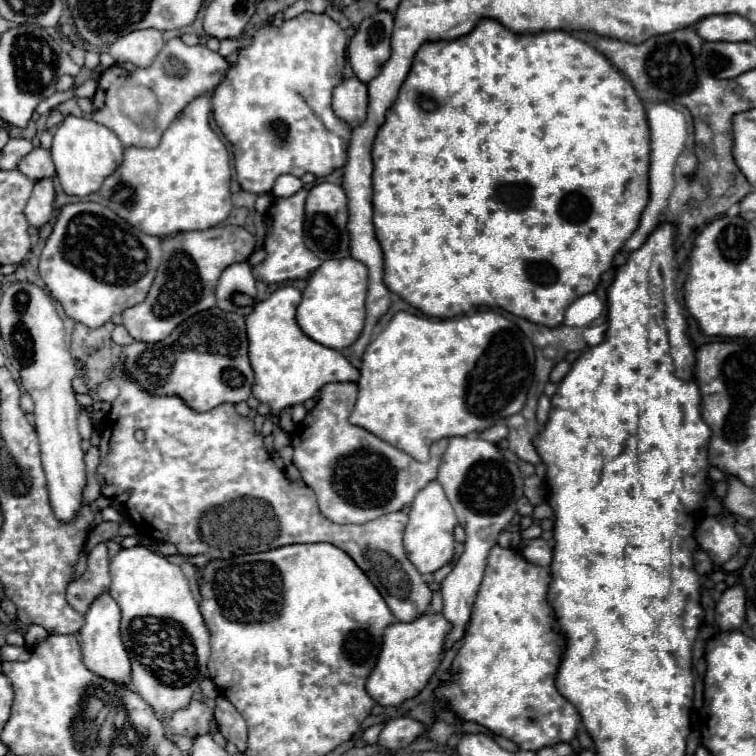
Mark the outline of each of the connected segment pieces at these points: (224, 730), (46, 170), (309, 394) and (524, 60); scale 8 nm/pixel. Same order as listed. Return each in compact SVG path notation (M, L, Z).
M225 696L217 698L215 720L219 724L219 732L227 738L227 742L235 744L239 752L243 752L247 744L247 726L241 714L235 710L235 706Z
M35 148L19 162L19 172L25 174L29 180L37 182L37 178L55 178L55 166L51 154L43 148Z
M283 286L267 300L257 302L247 316L249 360L255 372L253 396L271 408L273 416L279 416L285 408L303 404L313 398L329 382L357 382L359 370L353 368L341 352L317 344L307 338L295 322L295 310L301 302L301 292L293 286Z
M485 18L469 34L465 34L465 36L461 36L457 40L425 42L417 50L413 66L409 70L409 76L407 76L407 80L401 86L399 98L397 98L395 106L387 112L387 120L379 128L379 132L375 136L375 142L373 142L373 166L375 166L375 170L373 170L373 224L375 224L377 240L379 240L379 244L383 248L383 254L385 254L385 276L383 276L385 286L391 292L399 294L413 308L417 308L423 314L433 316L433 318L453 318L453 316L469 312L475 306L493 306L493 308L503 308L503 310L507 310L507 312L511 312L511 314L515 314L519 318L525 318L529 322L535 322L535 324L561 326L563 318L565 318L565 310L577 298L581 298L583 294L589 294L589 292L593 292L597 288L597 284L601 280L601 274L611 268L615 254L621 250L625 240L637 230L641 214L643 214L643 210L645 210L645 206L649 202L649 178L647 178L649 150L651 150L651 134L649 134L649 126L647 126L647 110L645 110L643 102L637 98L635 88L629 82L629 78L623 76L619 70L615 70L611 66L611 62L601 52L591 48L587 42L583 42L579 38L573 38L569 32L563 32L563 30L549 30L547 32L545 30L545 32L539 32L539 34L527 34L525 36L525 34L515 34L515 32L507 30L497 20Z

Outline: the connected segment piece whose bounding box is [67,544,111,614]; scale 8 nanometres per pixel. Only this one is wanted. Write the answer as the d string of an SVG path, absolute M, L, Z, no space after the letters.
M97 544L89 552L85 574L67 586L67 602L79 614L85 614L93 604L93 600L109 592L109 584L111 584L111 578L109 578L107 546Z

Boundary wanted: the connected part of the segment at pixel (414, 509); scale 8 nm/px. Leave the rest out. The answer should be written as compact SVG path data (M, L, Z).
M433 480L423 490L417 492L417 496L411 504L409 524L407 524L405 536L403 536L403 546L407 550L409 560L421 574L433 574L453 558L453 550L455 550L453 528L455 528L455 524L457 524L457 518L455 518L453 506L447 500L439 482Z

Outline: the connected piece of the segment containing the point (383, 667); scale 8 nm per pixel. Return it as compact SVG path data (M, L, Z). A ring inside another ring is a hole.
M423 614L413 622L395 622L385 630L383 648L367 678L367 694L381 706L401 706L415 698L431 680L443 658L445 636L451 624L441 614Z

